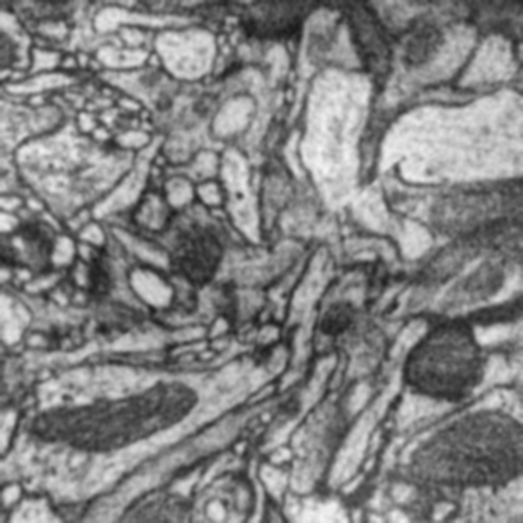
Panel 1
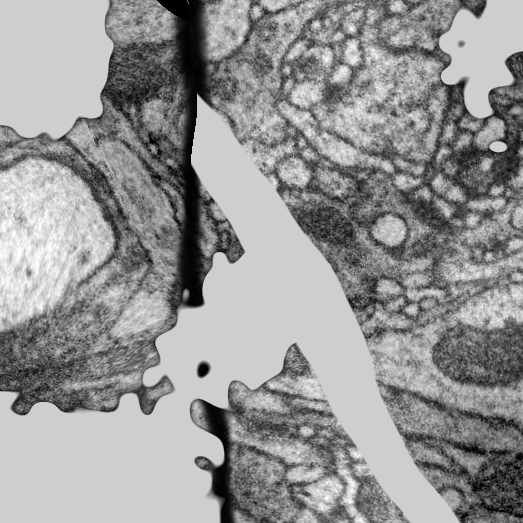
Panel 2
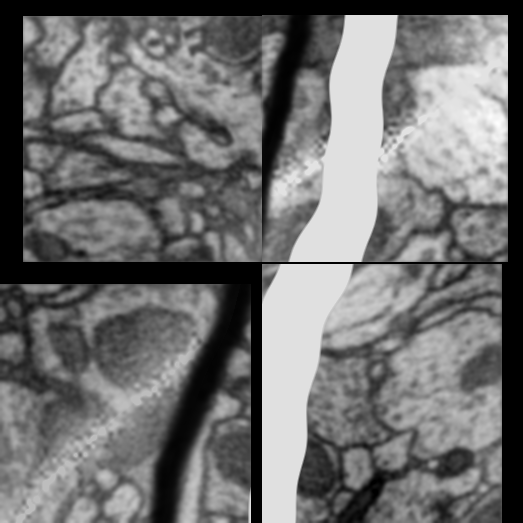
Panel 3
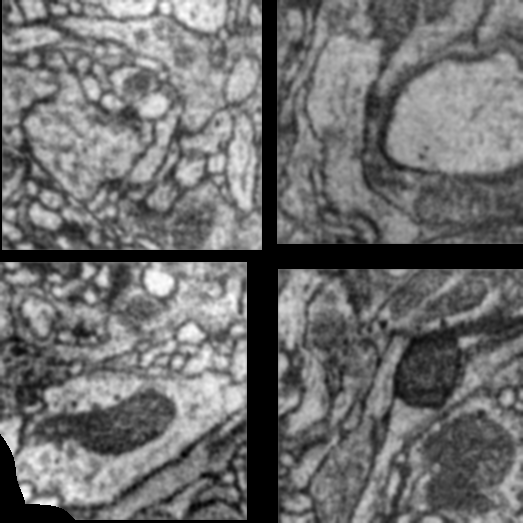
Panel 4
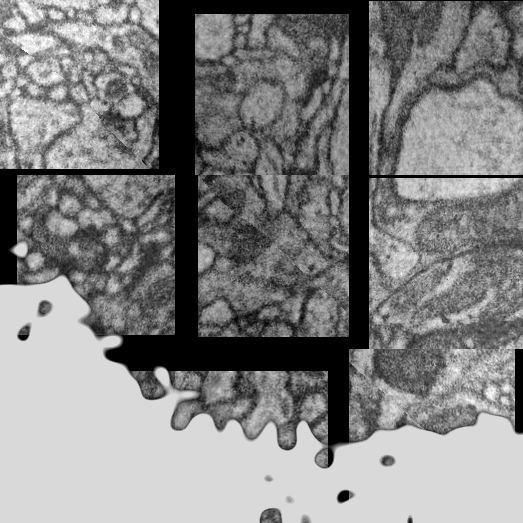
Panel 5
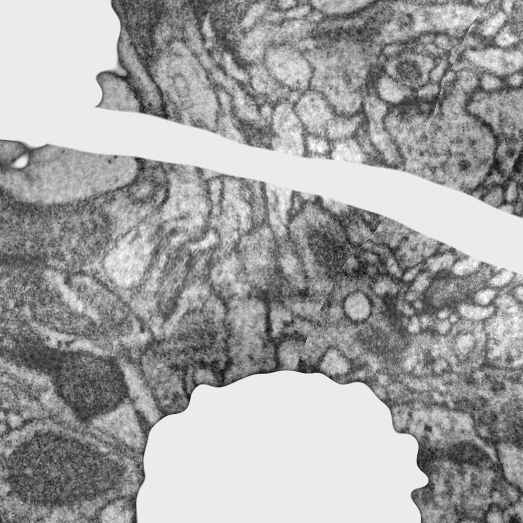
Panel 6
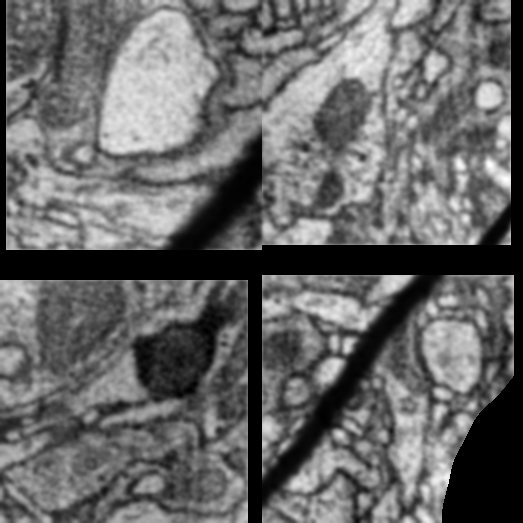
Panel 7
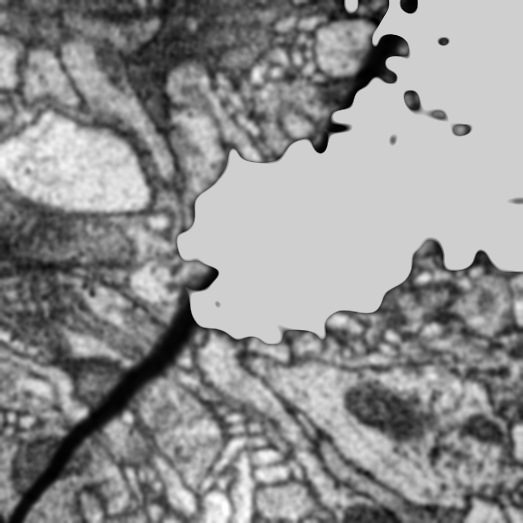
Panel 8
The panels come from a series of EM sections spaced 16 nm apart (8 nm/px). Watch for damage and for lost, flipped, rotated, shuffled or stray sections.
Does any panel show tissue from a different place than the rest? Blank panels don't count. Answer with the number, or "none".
3

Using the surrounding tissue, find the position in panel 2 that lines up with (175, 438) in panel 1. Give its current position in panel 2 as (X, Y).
(462, 402)

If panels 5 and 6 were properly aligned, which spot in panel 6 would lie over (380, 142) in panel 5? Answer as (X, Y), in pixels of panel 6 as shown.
(162, 107)

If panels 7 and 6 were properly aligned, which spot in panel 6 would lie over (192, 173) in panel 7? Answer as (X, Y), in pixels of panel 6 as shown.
(148, 80)

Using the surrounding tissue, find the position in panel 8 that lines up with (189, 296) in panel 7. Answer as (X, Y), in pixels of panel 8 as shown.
(41, 381)

